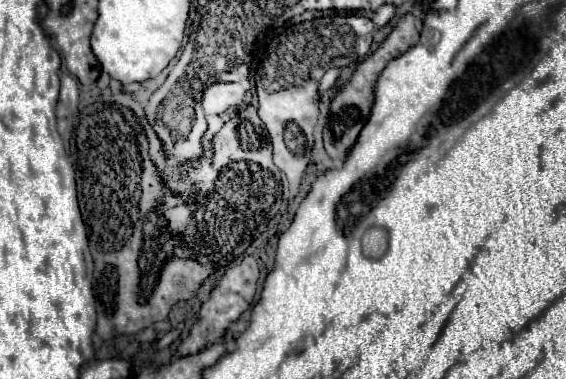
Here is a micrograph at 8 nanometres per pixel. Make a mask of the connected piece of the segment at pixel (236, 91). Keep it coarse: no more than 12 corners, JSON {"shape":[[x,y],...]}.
{"shape":[[241,82],[203,88],[205,114],[245,106]]}

